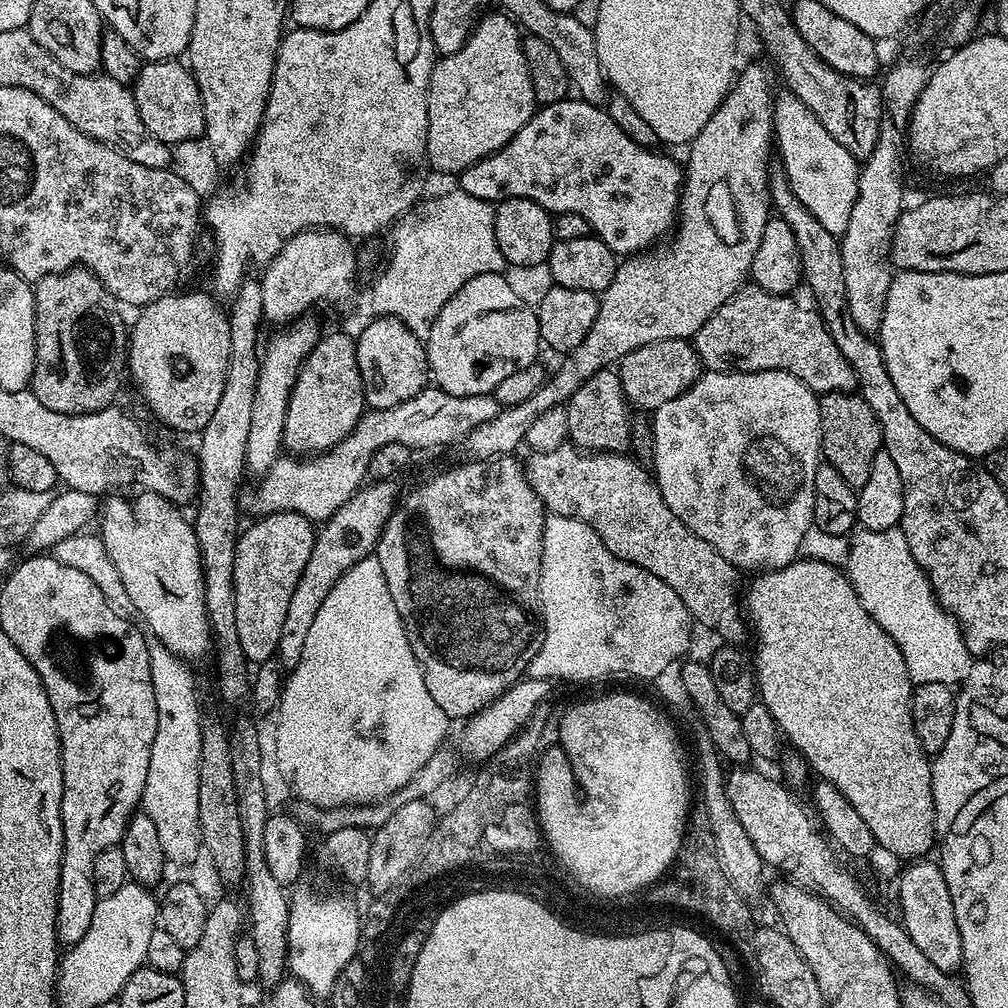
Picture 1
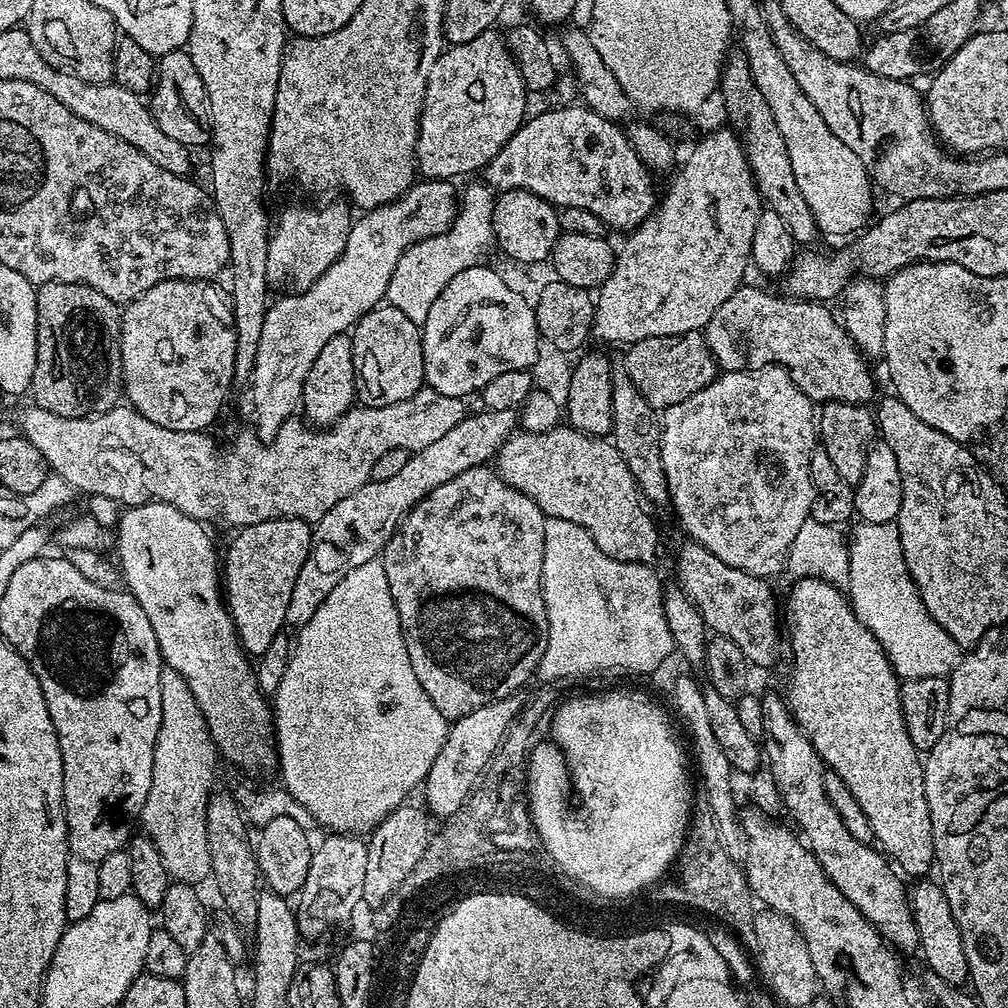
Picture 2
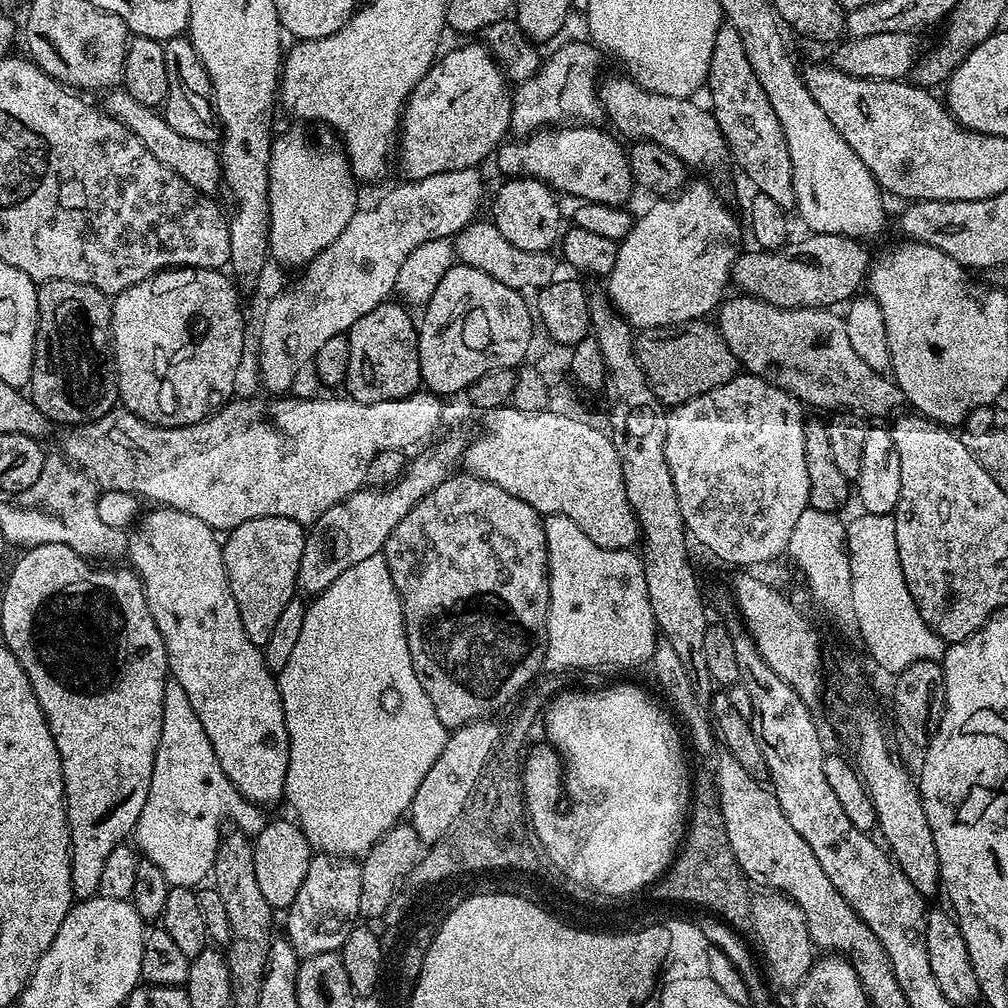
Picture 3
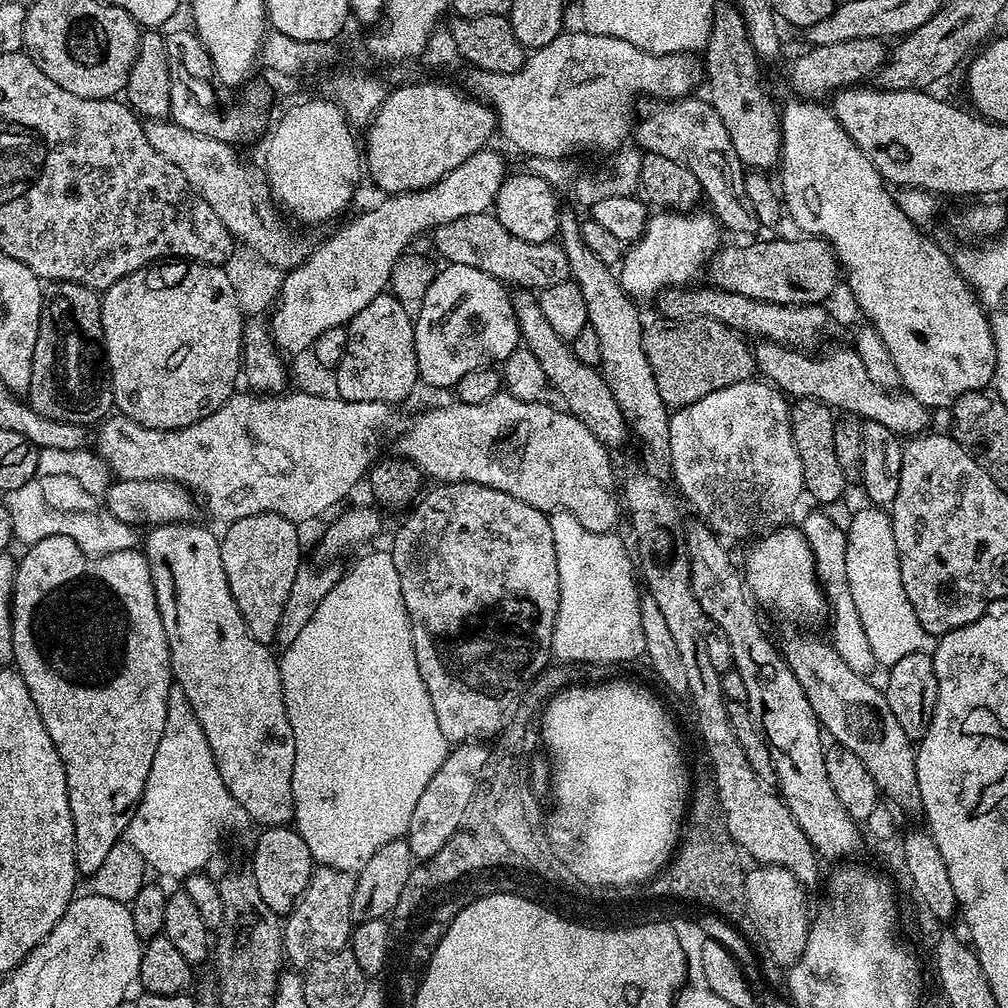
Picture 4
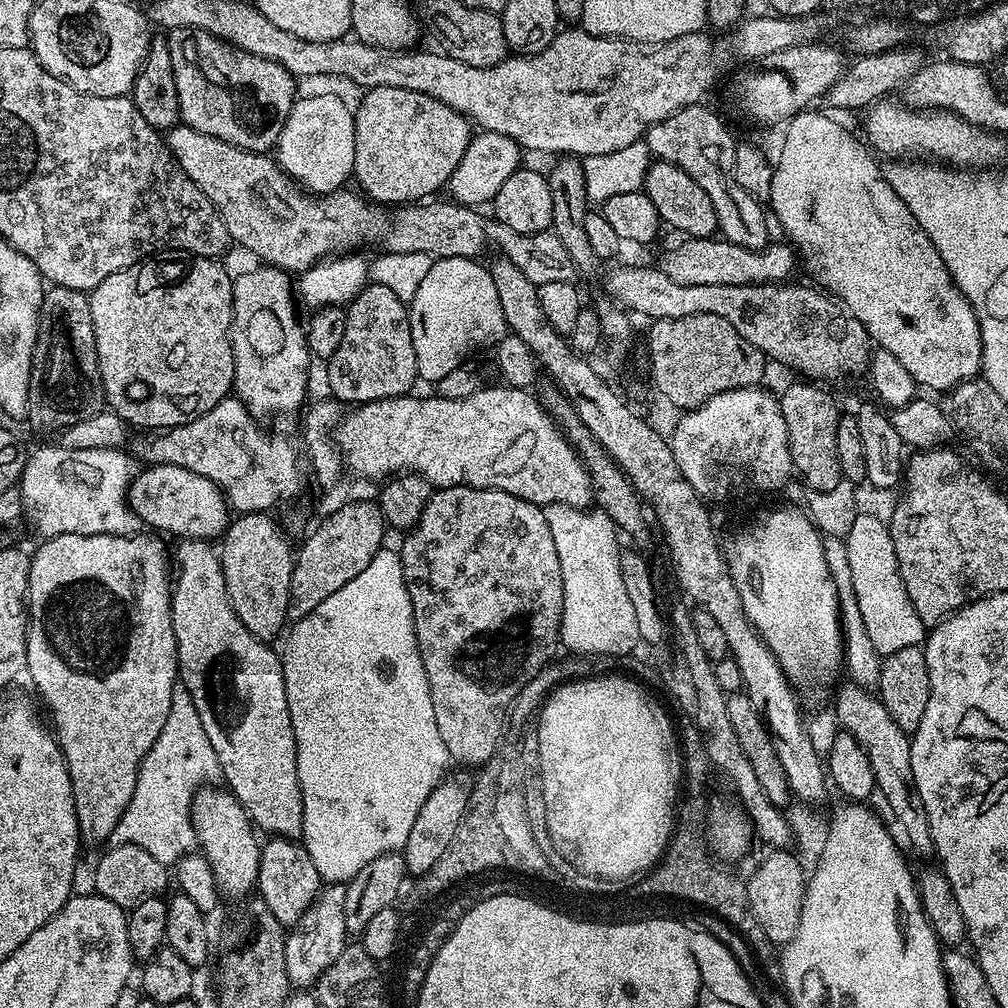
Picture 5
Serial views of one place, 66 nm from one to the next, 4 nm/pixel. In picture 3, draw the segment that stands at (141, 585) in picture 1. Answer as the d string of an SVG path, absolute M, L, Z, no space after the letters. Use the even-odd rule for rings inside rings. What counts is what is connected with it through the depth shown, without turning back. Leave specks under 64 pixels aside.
M156 506L151 510L153 512L145 511L139 517L140 529L131 533L126 556L132 559L131 567L144 583L150 614L154 614L154 622L166 646L171 679L186 690L186 698L190 698L190 706L194 706L194 714L198 714L198 722L202 722L202 730L206 730L206 738L210 738L226 778L254 804L269 806L279 800L281 803L285 799L290 742L280 685L266 666L261 645L250 642L250 634L246 634L242 626L242 614L230 590L217 529L177 508Z

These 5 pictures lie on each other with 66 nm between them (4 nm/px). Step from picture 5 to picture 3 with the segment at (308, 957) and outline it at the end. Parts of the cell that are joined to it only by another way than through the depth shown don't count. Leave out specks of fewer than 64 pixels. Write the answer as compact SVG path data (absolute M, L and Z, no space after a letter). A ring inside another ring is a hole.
M315 853L297 897L286 910L285 937L301 958L337 952L359 921L360 904L360 864L349 857Z

